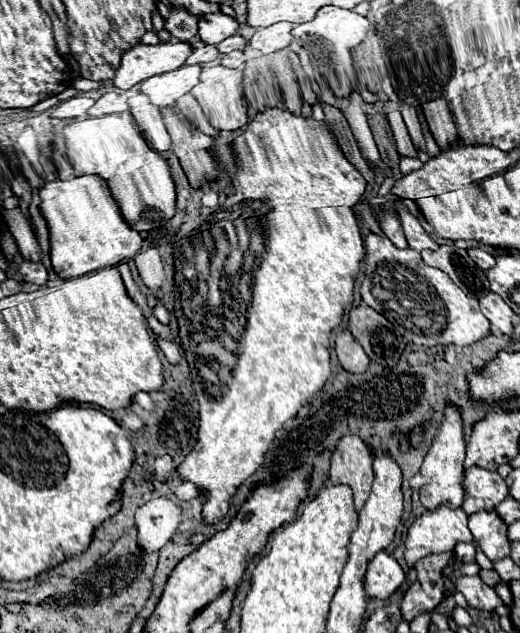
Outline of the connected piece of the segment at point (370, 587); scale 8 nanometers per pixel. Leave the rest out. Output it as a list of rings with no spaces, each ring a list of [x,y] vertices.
[[[377,553],[367,569],[365,575],[365,593],[367,597],[389,599],[405,581],[405,573],[401,565],[393,559],[393,555]]]

